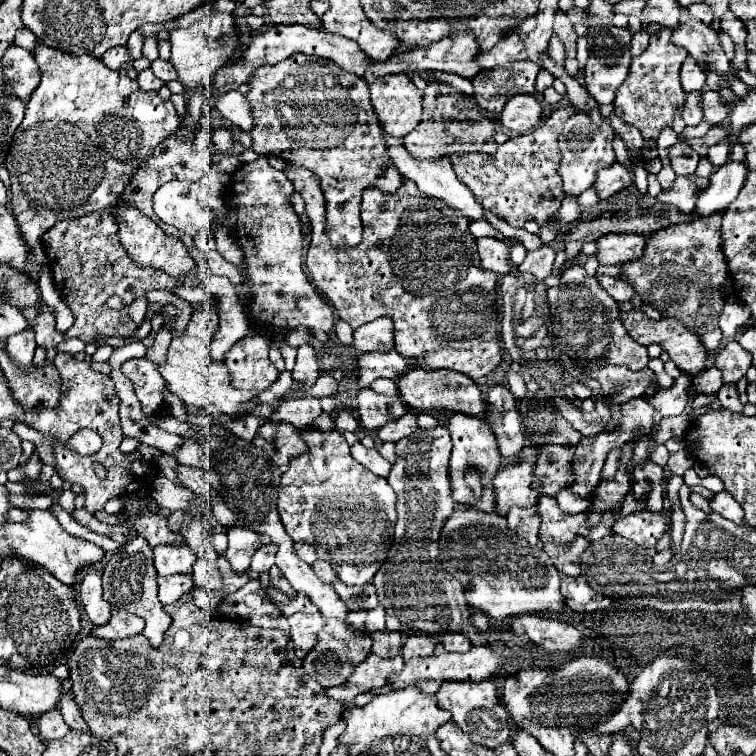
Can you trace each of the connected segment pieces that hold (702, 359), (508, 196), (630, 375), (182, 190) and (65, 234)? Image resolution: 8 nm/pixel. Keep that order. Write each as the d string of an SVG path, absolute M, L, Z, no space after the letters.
M634 308L630 312L620 312L620 322L624 324L628 336L642 344L642 346L650 346L650 344L660 344L662 350L676 362L676 366L688 374L688 376L698 376L702 370L706 370L706 356L708 356L708 348L702 344L702 340L680 320L676 318L660 318L660 320L650 320L642 310Z
M574 106L558 108L544 124L532 134L510 138L506 144L498 146L494 156L488 154L452 154L450 162L456 170L460 182L464 182L482 208L498 214L514 228L524 228L528 218L534 218L540 226L558 212L562 196L562 180L558 176L558 136L564 122L576 114Z
M608 364L598 370L582 370L582 374L598 380L606 394L614 392L615 404L622 404L626 400L644 396L644 390L650 386L650 382L656 382L650 368L632 372L628 366L610 366Z
M173 180L162 184L156 194L154 194L154 212L158 214L160 220L164 220L166 224L176 226L178 230L194 236L200 228L210 226L212 230L216 228L214 224L214 212L200 208L193 200L193 183L188 181Z
M112 210L92 212L74 220L60 220L54 228L42 234L46 244L48 264L54 274L54 282L74 312L74 326L66 332L66 338L80 338L82 342L94 342L108 336L130 336L130 324L136 324L124 310L136 298L146 298L150 290L172 290L178 286L166 272L138 268L122 248L118 236L118 224Z

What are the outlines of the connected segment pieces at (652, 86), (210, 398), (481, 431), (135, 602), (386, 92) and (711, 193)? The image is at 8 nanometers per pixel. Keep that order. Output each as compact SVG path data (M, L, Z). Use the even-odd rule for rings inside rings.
M662 28L650 38L650 46L636 58L632 58L628 78L616 90L614 112L616 116L638 128L644 140L656 140L664 128L672 128L674 112L684 106L686 92L680 84L680 66L688 58L688 52L672 42L672 28Z
M196 310L188 322L188 328L184 334L174 334L172 344L168 348L168 360L164 366L158 366L160 374L164 376L168 390L178 394L178 398L184 404L196 406L196 408L210 408L214 406L220 414L230 416L232 420L240 420L246 414L250 414L256 404L252 404L250 410L246 410L242 404L256 400L258 392L246 392L232 386L228 368L224 362L214 362L210 356L210 342L214 334L218 332L218 314L216 310Z
M454 414L448 422L448 430L450 430L450 436L452 436L452 456L450 456L450 496L456 504L466 504L466 506L472 506L476 510L482 510L482 512L494 512L496 510L496 492L494 492L494 476L496 472L500 470L504 458L500 456L500 450L498 450L498 442L496 442L496 436L494 432L490 430L488 422L486 420L480 420L480 418L474 418L474 416L466 416L466 414ZM468 468L474 468L480 478L482 478L482 494L480 496L474 496L472 488L468 488L468 484L464 482L464 474Z
M140 536L132 538L130 542L126 542L120 552L110 554L106 568L102 572L102 586L104 586L104 600L114 606L114 608L126 608L128 612L140 616L146 620L146 628L144 628L144 636L148 638L148 642L152 646L160 646L164 640L164 632L168 630L172 618L162 610L162 604L156 596L158 592L158 582L156 582L158 574L154 568L154 560L152 560L152 548L148 546L148 542Z
M388 74L388 76L374 78L368 88L370 88L370 100L374 106L374 112L382 124L382 128L390 136L404 138L408 132L412 132L412 128L416 128L416 124L420 122L420 116L422 116L422 90L418 90L414 86L414 82L410 80L408 74Z
M726 162L710 176L710 186L698 196L698 216L710 216L728 208L728 204L738 196L744 186L748 174L748 164L742 162Z

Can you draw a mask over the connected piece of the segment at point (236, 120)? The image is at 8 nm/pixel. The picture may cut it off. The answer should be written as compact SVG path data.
M228 92L226 96L218 98L216 102L218 112L236 128L250 132L254 126L254 118L252 118L252 108L246 96L242 96L240 92Z

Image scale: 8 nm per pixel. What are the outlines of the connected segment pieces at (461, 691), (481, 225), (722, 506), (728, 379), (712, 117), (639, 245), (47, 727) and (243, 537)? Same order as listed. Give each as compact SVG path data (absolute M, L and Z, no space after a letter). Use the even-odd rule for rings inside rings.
M492 680L442 684L436 698L438 698L440 708L452 712L452 720L474 742L488 746L488 748L496 748L508 740L508 736L510 736L510 714L504 710L504 704L500 700L500 692Z
M484 219L470 222L470 232L472 232L475 238L494 237L508 244L520 243L520 241L515 238L504 237Z
M726 490L714 494L714 498L710 500L710 508L716 514L720 514L722 518L732 520L736 524L742 524L742 508L740 508L740 504Z
M736 340L724 344L720 354L716 356L716 366L722 370L726 384L738 382L742 376L746 376L750 364L752 364L750 352L746 352Z
M710 90L702 94L702 112L704 112L704 120L708 120L716 126L728 118L728 106L724 104L722 96L718 96L718 92L710 92Z
M606 234L598 238L598 260L604 266L638 260L646 248L644 234Z
M58 710L42 714L40 720L38 720L38 728L40 728L40 736L44 740L58 740L58 738L66 736L68 730L70 730Z
M244 526L228 528L228 550L226 560L232 564L234 572L246 572L250 568L250 558L260 546L270 544L270 538L264 534L258 534Z

